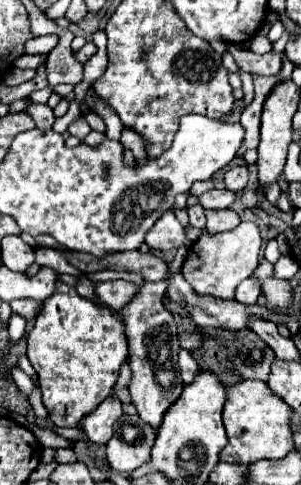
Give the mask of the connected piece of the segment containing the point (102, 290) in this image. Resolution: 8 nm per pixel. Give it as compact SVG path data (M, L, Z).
M114 279L114 281L98 281L94 283L94 291L96 297L106 303L108 307L112 307L114 311L118 311L118 307L122 307L122 303L126 303L126 299L134 297L134 291L138 287L130 281L124 279Z

